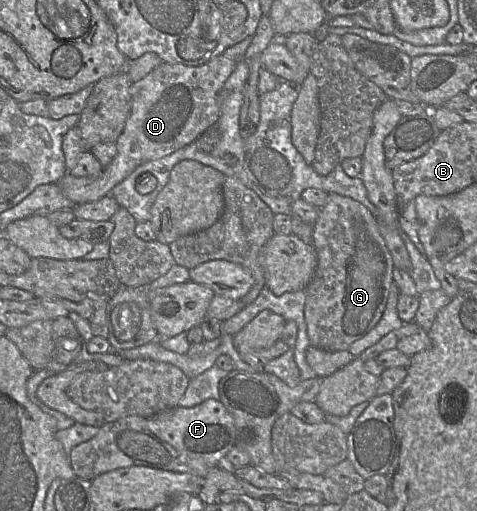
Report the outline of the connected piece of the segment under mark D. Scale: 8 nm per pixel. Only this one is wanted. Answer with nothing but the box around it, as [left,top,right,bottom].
[57,55,236,205]

